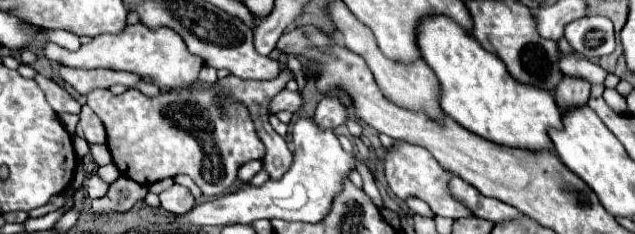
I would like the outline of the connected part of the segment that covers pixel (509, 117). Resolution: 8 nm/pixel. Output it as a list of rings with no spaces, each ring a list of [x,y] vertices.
[[[428,17],[418,27],[418,47],[422,51],[424,61],[430,65],[430,69],[436,73],[442,93],[440,93],[440,105],[442,111],[452,117],[458,125],[464,129],[476,133],[482,139],[494,141],[498,145],[506,145],[512,149],[526,149],[526,151],[554,151],[548,129],[562,129],[562,115],[554,103],[552,93],[542,91],[540,87],[522,85],[518,81],[512,81],[504,63],[488,53],[472,35],[468,35],[460,25],[456,25],[452,19],[446,17]]]

